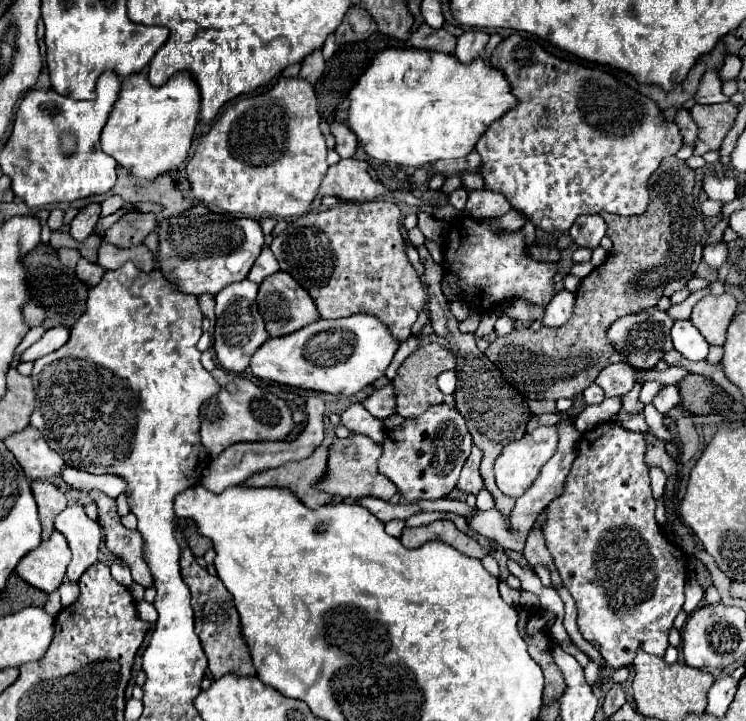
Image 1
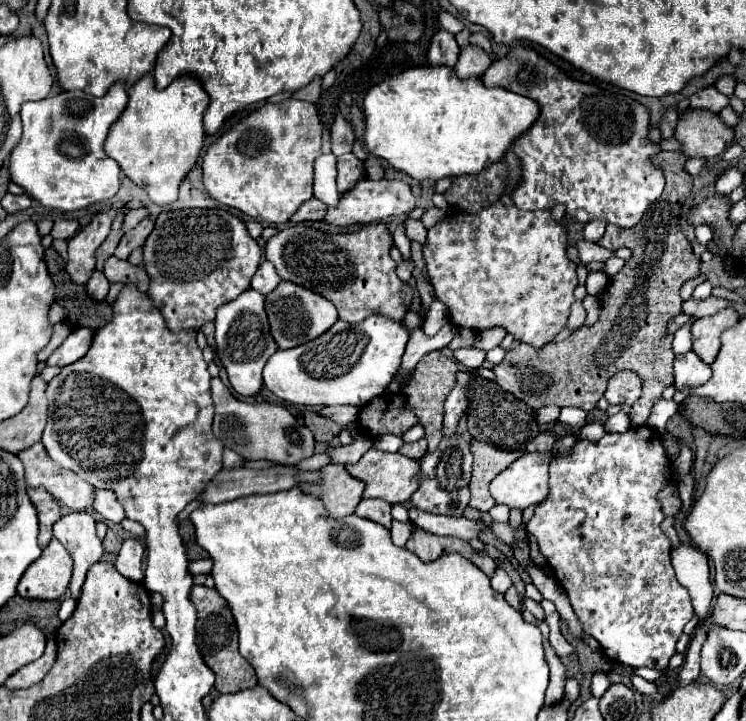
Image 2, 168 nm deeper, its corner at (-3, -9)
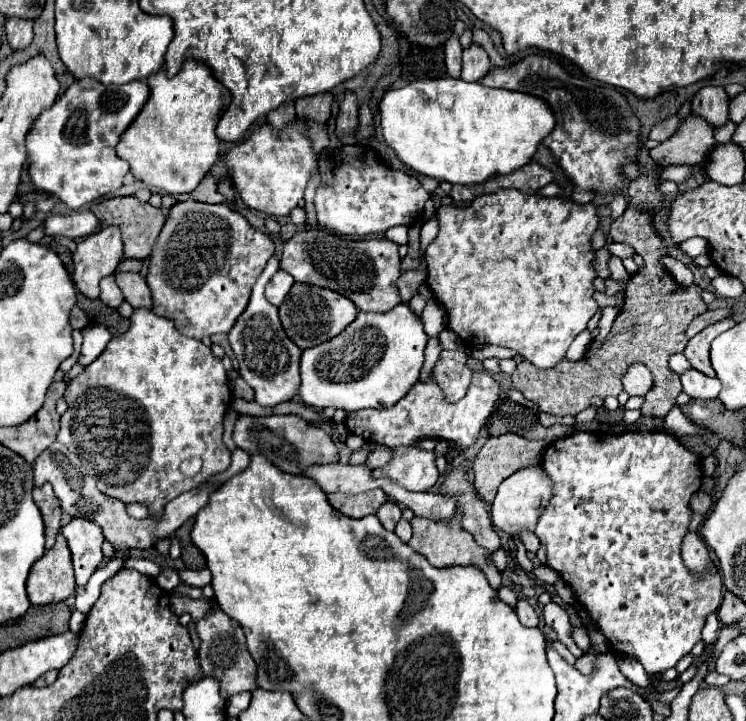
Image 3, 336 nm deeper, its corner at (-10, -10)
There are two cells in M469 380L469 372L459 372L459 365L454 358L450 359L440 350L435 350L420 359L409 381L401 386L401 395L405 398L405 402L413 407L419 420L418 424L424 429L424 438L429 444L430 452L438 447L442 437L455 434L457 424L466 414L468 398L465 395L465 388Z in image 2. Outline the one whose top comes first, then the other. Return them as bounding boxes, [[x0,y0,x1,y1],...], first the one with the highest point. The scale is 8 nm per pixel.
[[401,350,459,452],[442,372,469,436]]

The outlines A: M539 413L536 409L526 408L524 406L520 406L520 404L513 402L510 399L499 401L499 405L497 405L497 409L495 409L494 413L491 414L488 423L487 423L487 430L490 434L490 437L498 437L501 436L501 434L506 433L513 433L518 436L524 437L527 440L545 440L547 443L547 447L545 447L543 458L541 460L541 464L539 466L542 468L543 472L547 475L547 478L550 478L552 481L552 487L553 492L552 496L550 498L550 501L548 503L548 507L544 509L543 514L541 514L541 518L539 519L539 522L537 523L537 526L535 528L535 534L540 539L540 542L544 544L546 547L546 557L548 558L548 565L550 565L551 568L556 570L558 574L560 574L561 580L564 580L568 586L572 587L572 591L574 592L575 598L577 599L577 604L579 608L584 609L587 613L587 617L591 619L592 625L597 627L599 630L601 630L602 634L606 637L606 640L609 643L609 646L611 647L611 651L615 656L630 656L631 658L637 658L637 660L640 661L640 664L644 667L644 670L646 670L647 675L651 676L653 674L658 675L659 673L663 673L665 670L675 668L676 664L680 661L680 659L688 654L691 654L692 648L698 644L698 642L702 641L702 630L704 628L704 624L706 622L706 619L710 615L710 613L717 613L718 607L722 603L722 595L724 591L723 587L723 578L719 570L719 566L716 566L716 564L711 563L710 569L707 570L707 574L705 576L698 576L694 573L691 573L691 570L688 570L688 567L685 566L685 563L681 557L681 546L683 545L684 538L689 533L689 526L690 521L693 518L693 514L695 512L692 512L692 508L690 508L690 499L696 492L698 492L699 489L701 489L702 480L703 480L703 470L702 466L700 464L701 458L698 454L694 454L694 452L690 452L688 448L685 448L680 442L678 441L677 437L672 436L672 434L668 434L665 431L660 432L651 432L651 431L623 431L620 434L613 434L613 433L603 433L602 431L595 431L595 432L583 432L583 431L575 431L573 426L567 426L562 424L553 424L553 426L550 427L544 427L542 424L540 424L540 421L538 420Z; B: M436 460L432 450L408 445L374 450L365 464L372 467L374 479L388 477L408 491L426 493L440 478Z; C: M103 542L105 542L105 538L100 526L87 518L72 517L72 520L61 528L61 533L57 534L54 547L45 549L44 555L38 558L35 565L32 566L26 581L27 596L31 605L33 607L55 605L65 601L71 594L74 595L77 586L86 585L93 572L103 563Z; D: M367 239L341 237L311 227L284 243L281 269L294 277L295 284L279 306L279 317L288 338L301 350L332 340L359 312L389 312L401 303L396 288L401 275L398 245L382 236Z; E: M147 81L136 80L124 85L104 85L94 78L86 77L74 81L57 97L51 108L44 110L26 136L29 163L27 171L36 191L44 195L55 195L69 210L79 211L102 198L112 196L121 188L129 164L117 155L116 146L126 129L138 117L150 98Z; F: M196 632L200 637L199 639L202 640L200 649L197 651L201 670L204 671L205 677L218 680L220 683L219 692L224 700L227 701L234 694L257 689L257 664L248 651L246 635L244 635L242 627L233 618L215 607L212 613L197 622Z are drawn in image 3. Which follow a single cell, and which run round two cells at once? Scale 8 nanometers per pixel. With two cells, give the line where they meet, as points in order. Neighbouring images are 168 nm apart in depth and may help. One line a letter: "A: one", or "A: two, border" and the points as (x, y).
A: two, border (575, 431), (568, 435), (557, 437), (547, 443)
B: two, border (395, 449), (389, 460), (380, 467), (373, 469)
C: two, border (60, 533), (63, 535), (70, 552), (73, 578), (77, 585)
D: two, border (295, 282), (311, 283), (335, 290), (347, 297), (359, 311)
E: one
F: one

